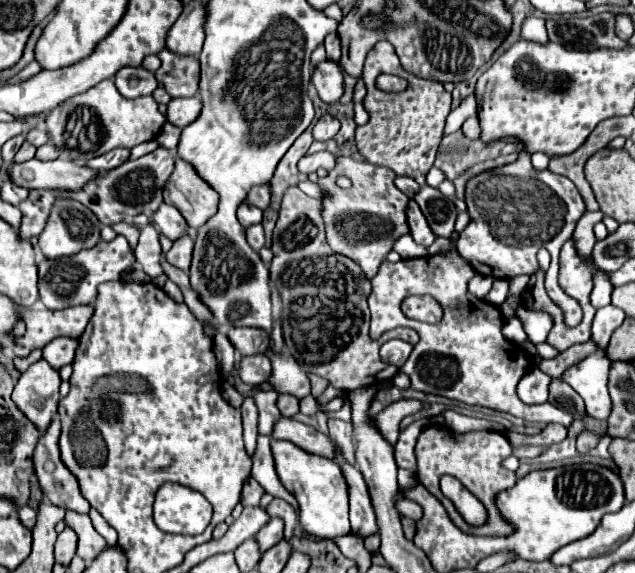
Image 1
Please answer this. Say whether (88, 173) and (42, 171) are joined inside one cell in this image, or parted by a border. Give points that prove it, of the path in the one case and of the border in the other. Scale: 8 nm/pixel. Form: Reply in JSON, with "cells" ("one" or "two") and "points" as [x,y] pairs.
{"cells":"one","points":[[65,168]]}

